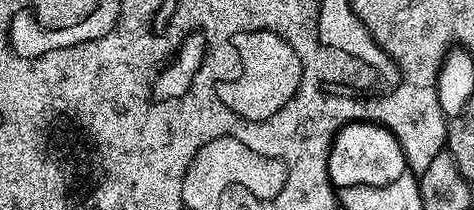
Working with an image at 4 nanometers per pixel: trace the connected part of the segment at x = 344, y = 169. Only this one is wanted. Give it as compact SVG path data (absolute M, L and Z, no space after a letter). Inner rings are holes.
M349 123L337 132L333 145L330 146L329 179L338 189L352 185L388 185L404 175L407 169L399 139L378 123Z

